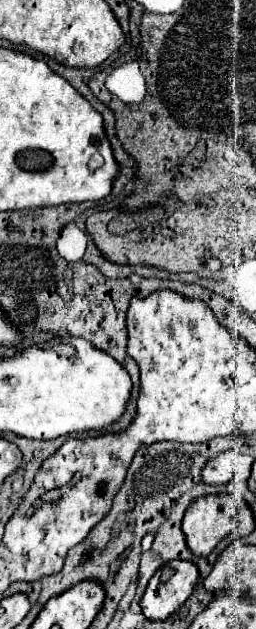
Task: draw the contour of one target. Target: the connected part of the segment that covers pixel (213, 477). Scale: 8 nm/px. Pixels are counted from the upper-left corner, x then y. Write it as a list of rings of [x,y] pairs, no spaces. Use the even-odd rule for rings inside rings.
[[[224,451],[210,459],[204,469],[202,469],[202,481],[206,485],[224,485],[232,479],[232,461],[234,461],[234,451]]]

